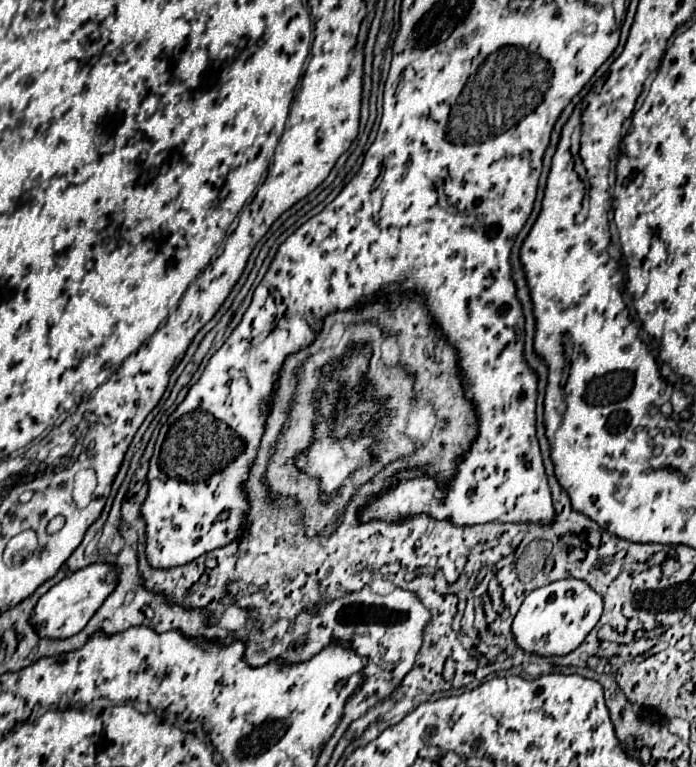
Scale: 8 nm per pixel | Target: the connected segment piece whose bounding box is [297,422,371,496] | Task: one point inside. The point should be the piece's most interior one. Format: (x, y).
(330, 461)

